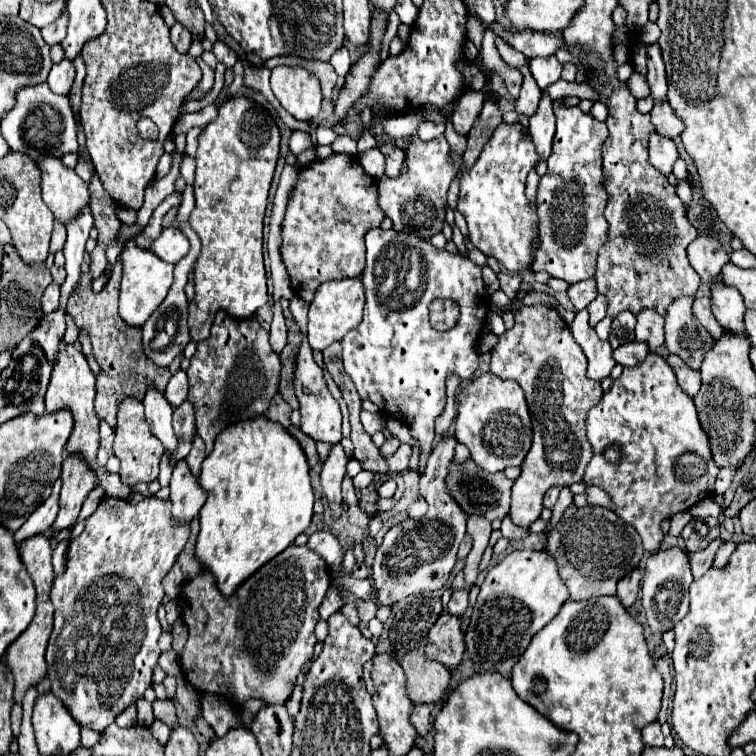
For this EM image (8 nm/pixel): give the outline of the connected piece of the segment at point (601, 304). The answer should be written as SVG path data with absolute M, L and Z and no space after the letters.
M601 294L587 306L589 308L589 322L591 322L591 326L595 326L599 320L603 320L605 318L605 314L607 314L607 298L603 298Z

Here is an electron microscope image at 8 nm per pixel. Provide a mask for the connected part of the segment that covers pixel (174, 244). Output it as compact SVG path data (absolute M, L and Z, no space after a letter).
M165 228L149 250L161 260L177 264L189 252L189 238L179 228Z

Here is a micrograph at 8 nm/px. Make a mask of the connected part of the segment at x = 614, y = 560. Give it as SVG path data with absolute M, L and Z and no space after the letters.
M571 504L561 522L547 530L545 548L559 566L559 576L569 588L573 600L589 600L593 596L613 596L619 578L627 576L643 558L643 546L637 530L623 522L613 510L601 506L579 508Z

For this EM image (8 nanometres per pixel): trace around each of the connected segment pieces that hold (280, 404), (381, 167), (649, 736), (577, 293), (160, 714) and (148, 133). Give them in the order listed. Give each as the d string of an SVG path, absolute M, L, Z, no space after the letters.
M279 392L273 396L273 400L271 400L269 410L265 412L265 416L267 416L267 418L271 418L273 422L283 424L285 428L289 428L289 426L291 426L291 420L289 420L289 416L291 416L291 406L281 398L281 394L279 394Z
M377 146L371 148L371 150L361 152L359 162L367 170L367 174L371 174L373 178L381 178L385 174L385 156L381 154L381 150Z
M657 720L651 722L651 724L647 724L647 726L641 730L641 734L643 734L643 742L645 742L645 746L663 746L665 737L663 732L661 732L661 724L659 724Z
M595 278L573 284L567 294L569 294L573 306L575 306L577 310L583 310L583 308L599 294L599 292L597 292L597 286L595 286Z
M165 698L165 700L155 700L155 702L153 702L153 714L155 714L157 720L165 722L169 728L173 728L173 726L179 724L175 702L169 700L169 698Z
M141 116L141 118L139 118L137 130L139 130L139 134L145 139L155 140L157 138L157 126L155 126L155 122L153 122L151 118L147 118L147 116Z

